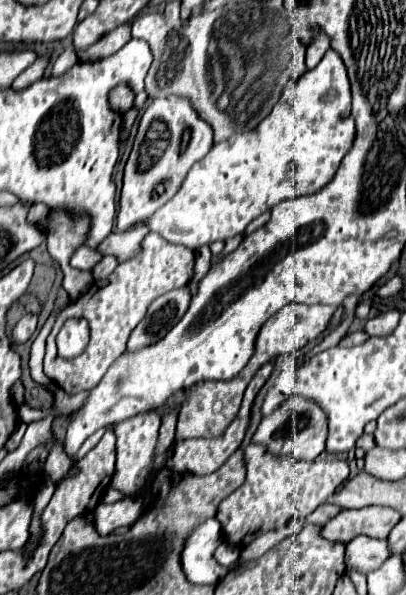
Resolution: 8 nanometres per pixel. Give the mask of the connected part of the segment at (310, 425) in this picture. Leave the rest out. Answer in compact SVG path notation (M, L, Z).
M290 397L276 413L264 417L252 437L254 445L264 445L268 453L276 457L286 457L294 455L296 459L316 459L324 451L328 435L328 423L324 417L324 411L308 399L302 397Z

